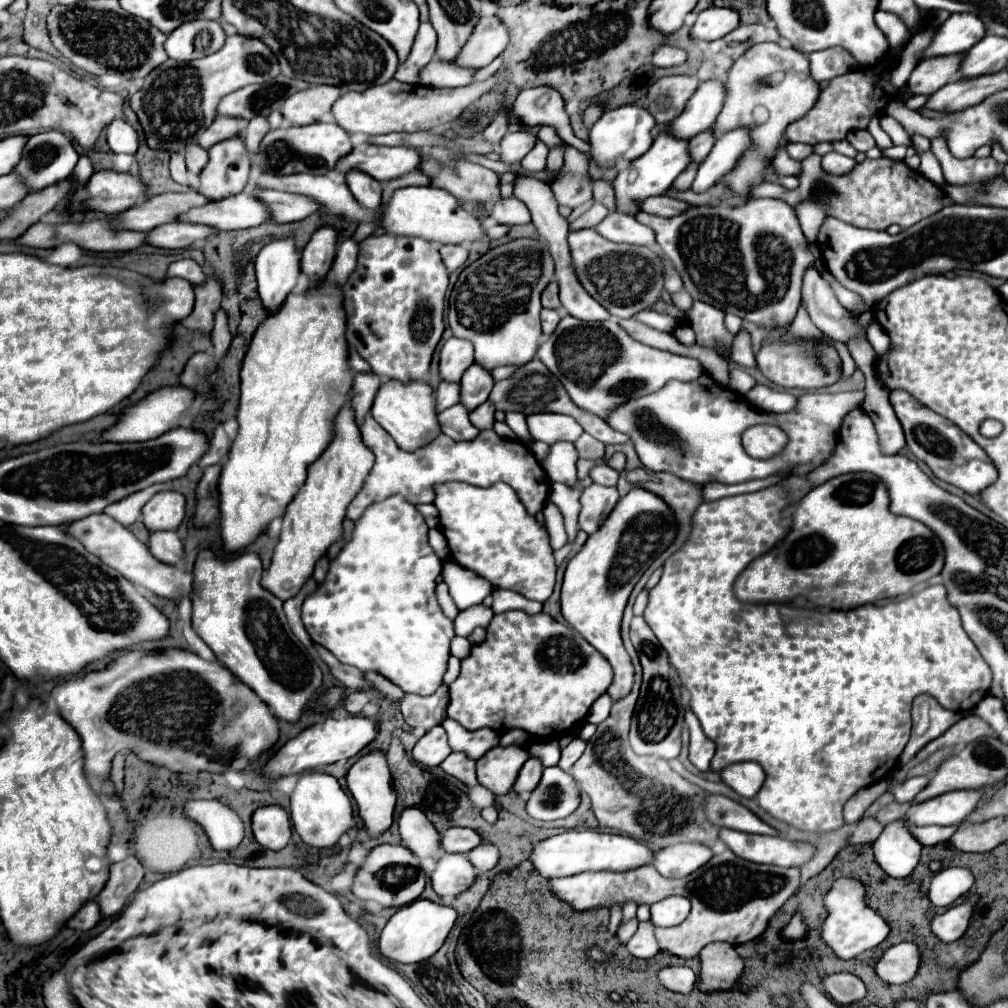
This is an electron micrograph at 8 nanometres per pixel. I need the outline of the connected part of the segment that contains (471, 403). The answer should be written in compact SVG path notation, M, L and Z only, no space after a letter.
M471 364L471 368L465 370L461 378L461 404L467 410L475 410L489 398L491 388L493 388L491 372L487 368L481 368L481 364Z

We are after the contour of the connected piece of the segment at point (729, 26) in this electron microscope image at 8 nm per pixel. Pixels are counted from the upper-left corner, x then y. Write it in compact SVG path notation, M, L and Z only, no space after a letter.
M707 8L699 14L691 36L699 40L717 40L739 26L739 16L731 8Z

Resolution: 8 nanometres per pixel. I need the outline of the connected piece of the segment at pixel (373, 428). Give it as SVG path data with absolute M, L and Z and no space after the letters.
M367 414L365 424L361 428L361 436L363 436L363 444L369 446L371 452L375 452L375 466L369 478L365 480L363 490L357 494L357 498L349 506L349 512L347 512L349 520L359 520L361 512L369 504L377 500L385 500L395 494L403 496L409 504L415 504L415 506L429 504L435 498L433 486L441 482L449 482L449 480L467 482L473 486L491 486L495 482L505 482L519 494L521 502L525 504L527 512L531 512L531 516L539 514L545 506L545 500L549 498L551 482L545 476L545 470L541 468L535 454L523 442L501 438L493 430L483 430L475 440L469 440L469 442L457 442L441 434L429 446L423 446L415 452L405 452L373 420L373 416Z

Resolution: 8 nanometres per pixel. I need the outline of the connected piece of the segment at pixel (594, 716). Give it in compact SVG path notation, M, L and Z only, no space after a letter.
M601 694L601 696L593 702L593 706L589 708L587 722L591 722L591 724L601 724L601 722L609 716L611 704L613 704L613 700L611 700L607 694Z

